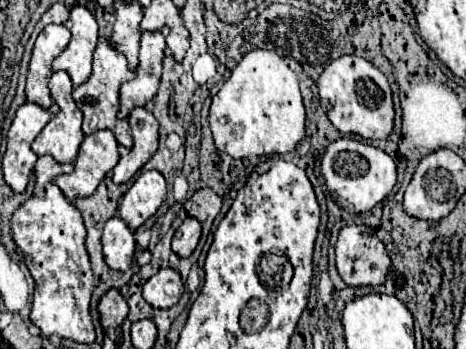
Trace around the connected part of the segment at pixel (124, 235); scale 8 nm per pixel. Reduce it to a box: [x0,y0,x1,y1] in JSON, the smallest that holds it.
[103,217,135,271]

